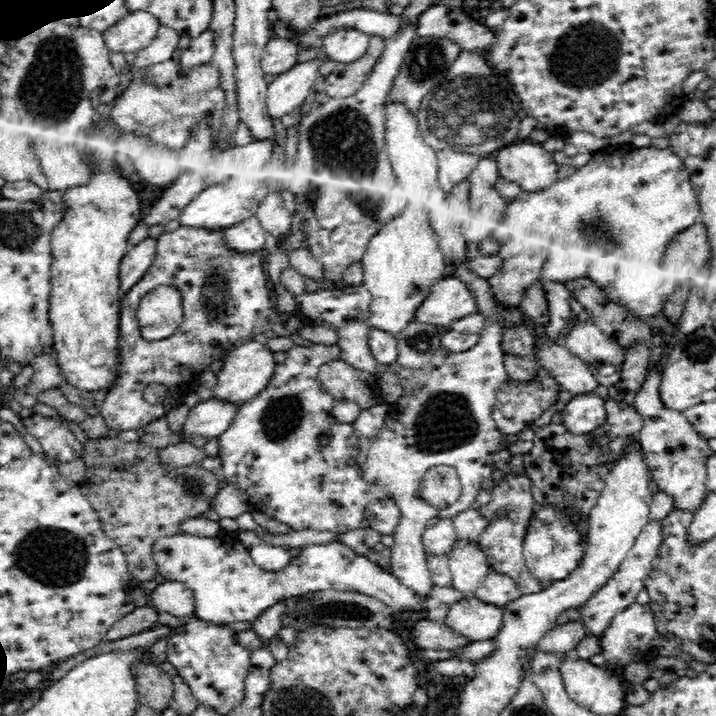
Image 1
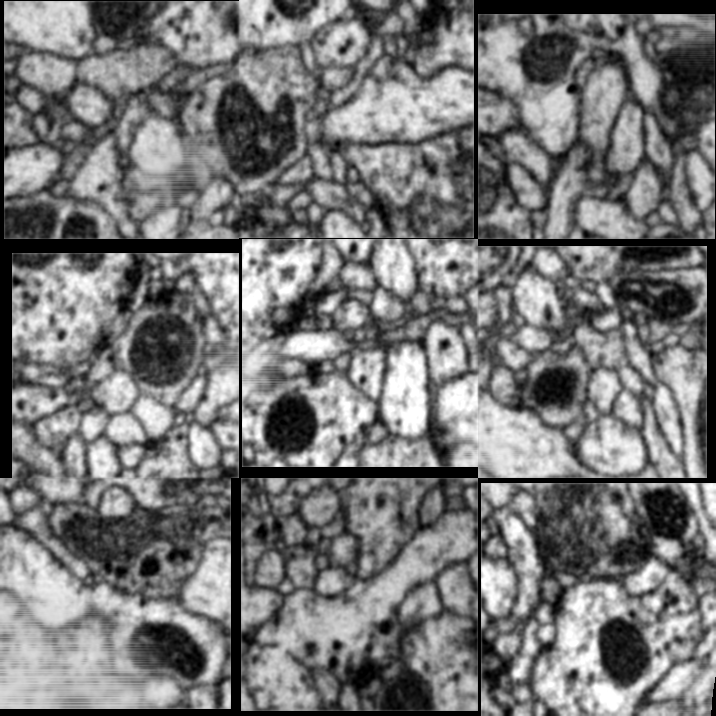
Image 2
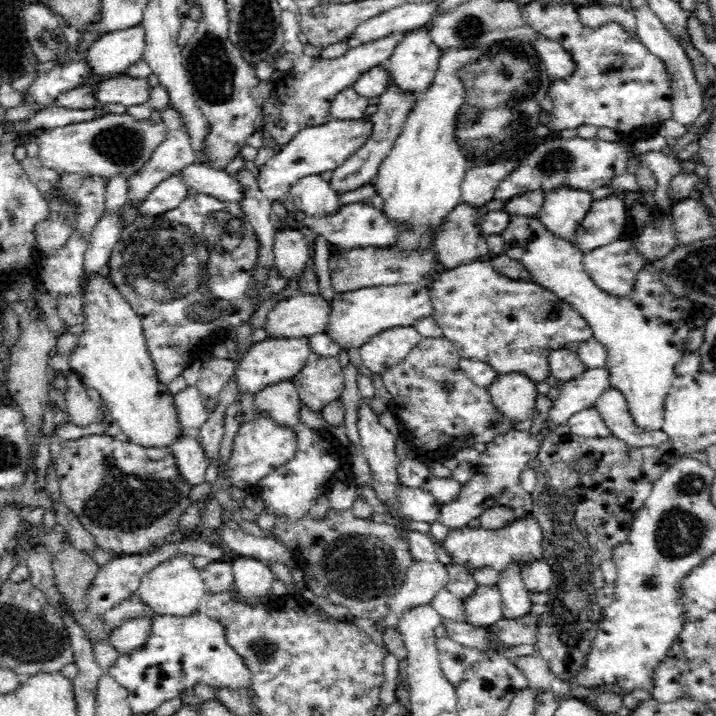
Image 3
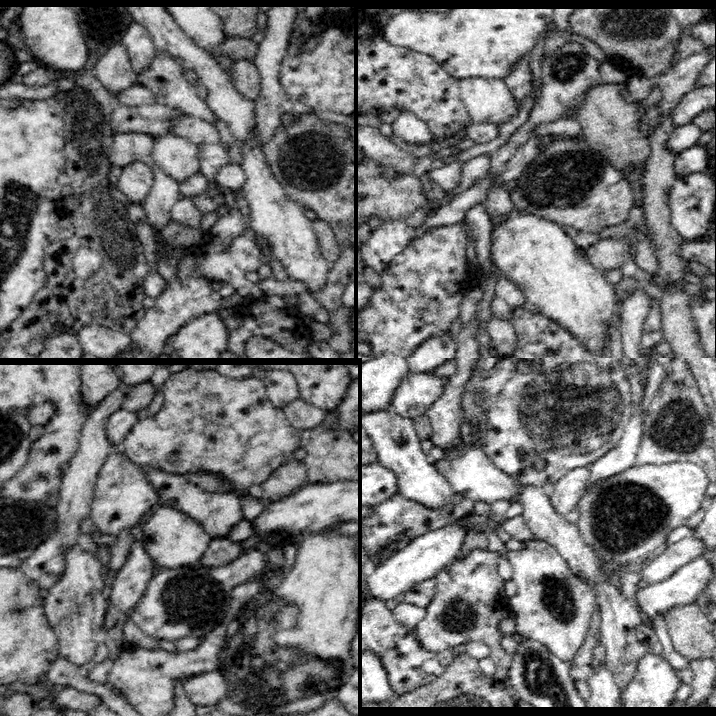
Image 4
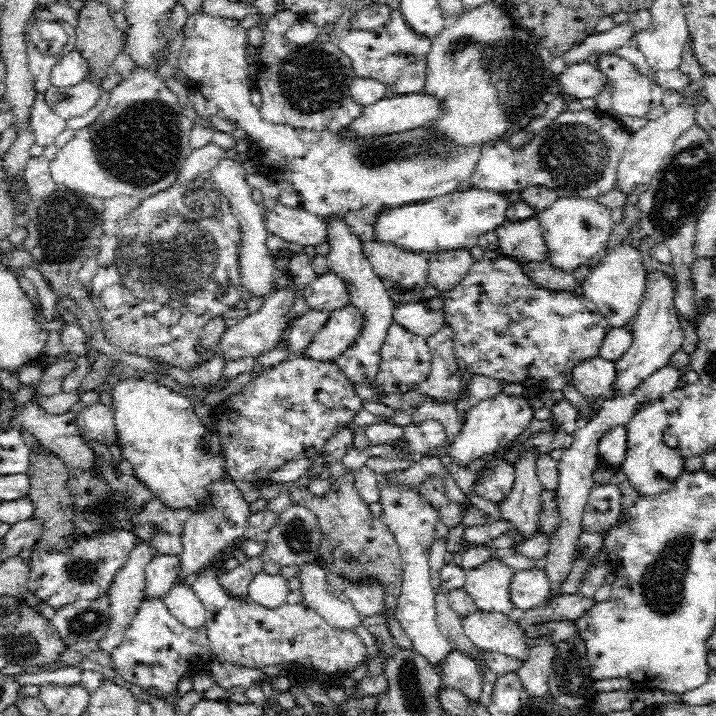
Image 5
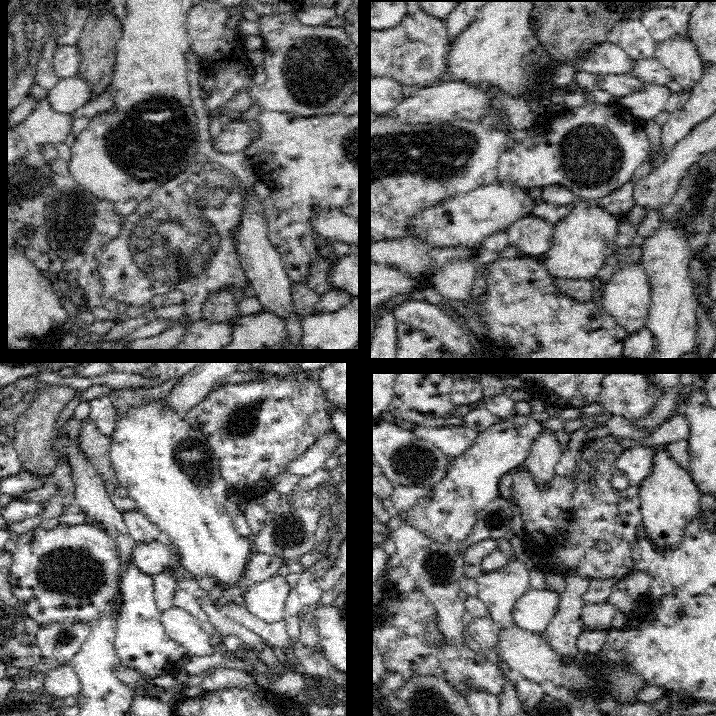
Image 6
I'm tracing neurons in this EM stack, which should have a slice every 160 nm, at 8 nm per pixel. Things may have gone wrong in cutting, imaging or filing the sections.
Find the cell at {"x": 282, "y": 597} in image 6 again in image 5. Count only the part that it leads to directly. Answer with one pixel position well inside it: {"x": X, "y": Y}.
{"x": 269, "y": 590}

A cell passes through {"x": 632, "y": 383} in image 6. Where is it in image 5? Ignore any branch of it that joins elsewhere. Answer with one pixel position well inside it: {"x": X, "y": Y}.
{"x": 596, "y": 377}

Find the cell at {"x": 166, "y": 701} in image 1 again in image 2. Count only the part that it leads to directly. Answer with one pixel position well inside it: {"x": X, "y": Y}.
{"x": 121, "y": 73}

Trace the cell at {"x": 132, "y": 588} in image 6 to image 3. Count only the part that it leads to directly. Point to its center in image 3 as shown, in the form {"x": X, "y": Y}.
{"x": 183, "y": 651}

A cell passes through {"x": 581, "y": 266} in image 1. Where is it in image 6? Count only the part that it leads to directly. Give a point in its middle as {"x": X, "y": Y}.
{"x": 626, "y": 297}

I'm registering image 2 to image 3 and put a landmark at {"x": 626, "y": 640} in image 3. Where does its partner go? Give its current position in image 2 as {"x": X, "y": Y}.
{"x": 40, "y": 586}

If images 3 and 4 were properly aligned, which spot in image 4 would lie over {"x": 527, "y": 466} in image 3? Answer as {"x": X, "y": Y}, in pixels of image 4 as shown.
{"x": 166, "y": 292}

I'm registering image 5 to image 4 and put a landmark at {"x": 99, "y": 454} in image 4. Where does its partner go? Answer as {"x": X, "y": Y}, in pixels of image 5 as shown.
{"x": 629, "y": 321}

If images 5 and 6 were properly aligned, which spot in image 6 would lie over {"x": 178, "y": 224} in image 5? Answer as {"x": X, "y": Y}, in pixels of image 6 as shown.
{"x": 185, "y": 214}

